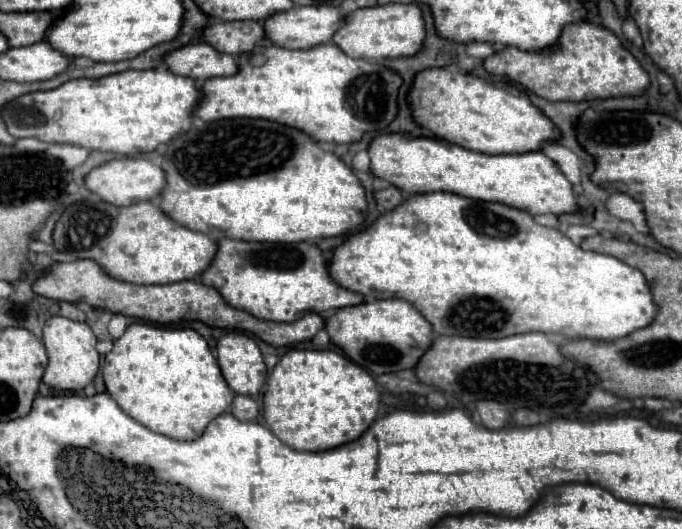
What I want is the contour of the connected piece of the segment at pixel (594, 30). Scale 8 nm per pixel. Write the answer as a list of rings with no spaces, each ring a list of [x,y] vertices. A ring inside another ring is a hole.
[[[590,22],[568,24],[564,28],[564,48],[550,48],[542,52],[524,52],[518,48],[504,48],[484,60],[484,68],[494,76],[506,76],[526,90],[546,100],[596,100],[614,96],[640,96],[650,86],[648,72],[640,66],[632,52],[628,52],[616,34]]]

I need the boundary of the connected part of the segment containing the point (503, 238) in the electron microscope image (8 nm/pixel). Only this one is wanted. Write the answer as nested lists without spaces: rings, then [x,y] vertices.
[[[394,186],[374,192],[374,198],[386,214],[334,250],[330,276],[370,300],[410,300],[430,320],[436,334],[504,338],[524,332],[554,332],[568,338],[616,340],[652,324],[660,310],[638,268],[608,254],[582,250],[560,230],[536,224],[528,212],[518,208],[468,200],[450,192],[416,194],[402,202],[404,194]]]

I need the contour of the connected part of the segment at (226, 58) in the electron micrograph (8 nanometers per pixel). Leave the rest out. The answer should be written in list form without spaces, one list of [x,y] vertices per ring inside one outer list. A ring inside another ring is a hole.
[[[206,42],[188,44],[166,56],[166,64],[174,74],[194,80],[210,80],[216,76],[232,76],[238,72],[236,58],[214,50]]]

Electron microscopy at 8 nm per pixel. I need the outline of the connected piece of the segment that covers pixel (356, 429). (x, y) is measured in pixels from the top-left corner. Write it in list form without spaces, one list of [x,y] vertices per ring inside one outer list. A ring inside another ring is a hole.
[[[290,348],[268,376],[264,392],[264,420],[268,428],[290,448],[320,452],[322,448],[336,448],[346,440],[356,440],[376,418],[380,394],[376,390],[374,377],[358,368],[352,360],[336,350],[300,350]]]

